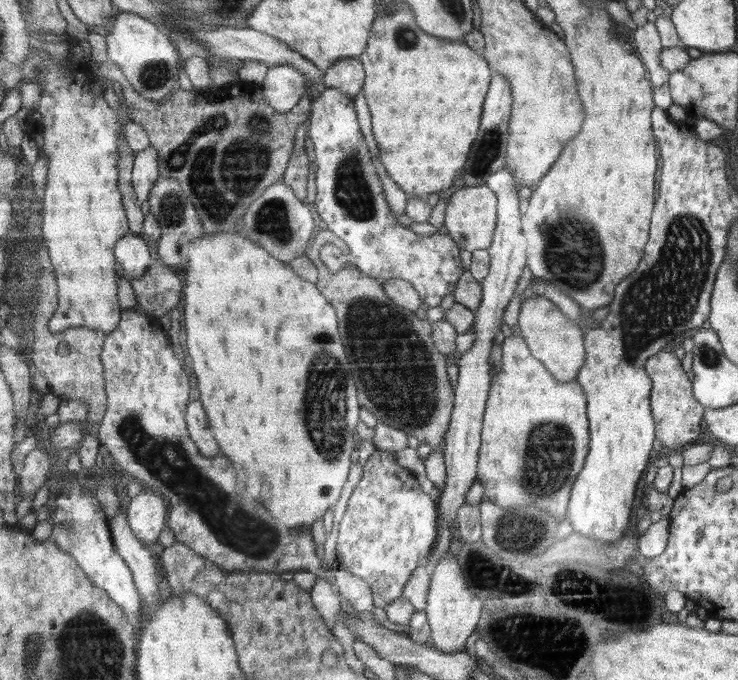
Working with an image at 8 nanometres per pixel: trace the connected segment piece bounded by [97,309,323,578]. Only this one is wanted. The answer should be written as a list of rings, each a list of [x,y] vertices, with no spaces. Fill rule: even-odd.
[[[124,309],[122,310],[122,319],[118,328],[106,336],[106,343],[102,352],[103,365],[105,366],[106,377],[106,393],[108,394],[108,409],[104,419],[99,424],[98,440],[103,444],[111,454],[112,458],[119,464],[120,469],[125,470],[131,476],[135,477],[139,482],[143,482],[148,486],[149,490],[154,490],[157,494],[163,494],[164,498],[170,504],[168,526],[174,530],[176,540],[180,543],[186,544],[189,548],[195,549],[201,556],[207,557],[215,564],[218,564],[223,570],[230,572],[293,572],[309,571],[317,574],[317,577],[323,574],[323,567],[321,567],[321,559],[315,554],[316,542],[313,536],[312,527],[295,527],[291,528],[289,525],[283,525],[279,520],[272,515],[269,509],[266,509],[255,497],[249,496],[249,491],[246,486],[237,482],[237,470],[235,466],[225,458],[224,454],[209,458],[206,457],[197,446],[196,442],[191,439],[189,432],[187,432],[187,406],[191,402],[191,382],[189,382],[189,374],[183,370],[179,358],[175,356],[173,348],[171,348],[171,340],[161,327],[157,319],[149,318],[139,310]]]

